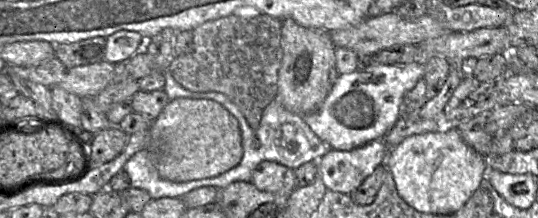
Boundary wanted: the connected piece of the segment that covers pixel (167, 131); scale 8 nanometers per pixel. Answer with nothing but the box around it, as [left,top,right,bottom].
[148,98,242,183]

